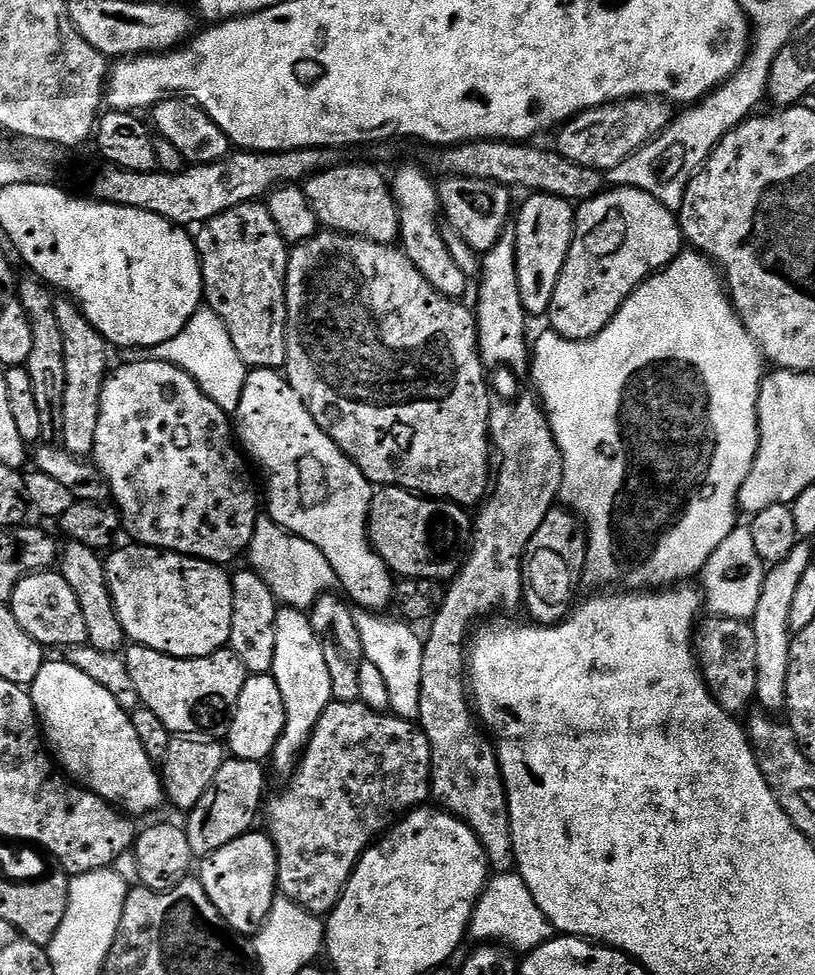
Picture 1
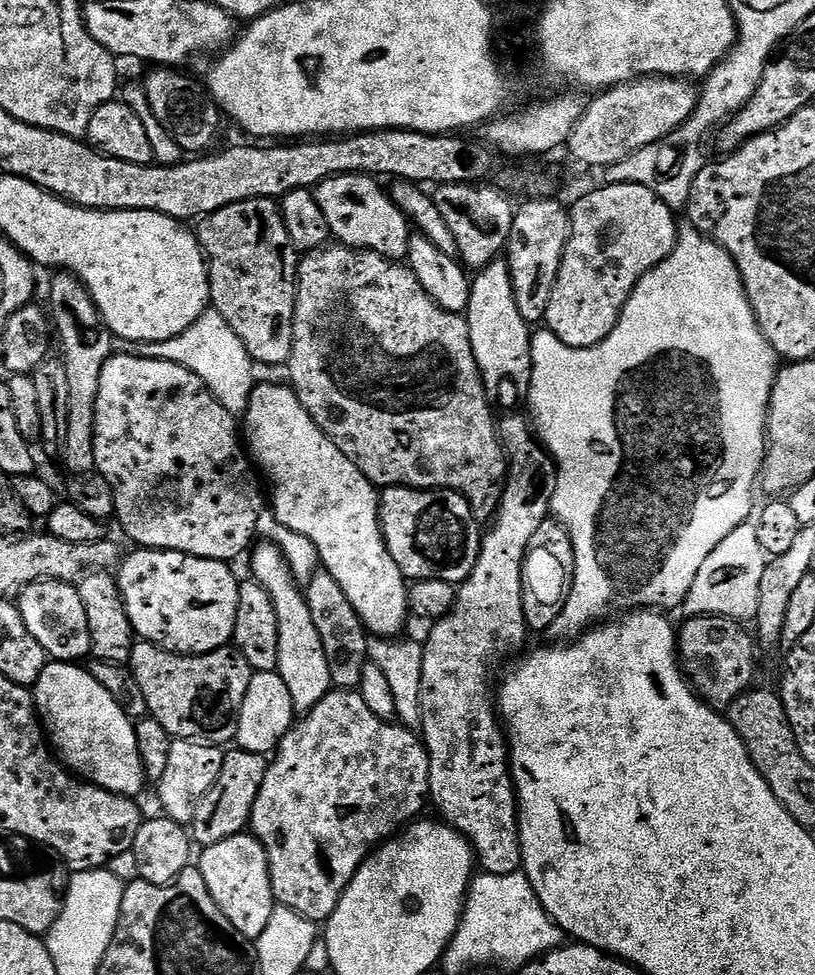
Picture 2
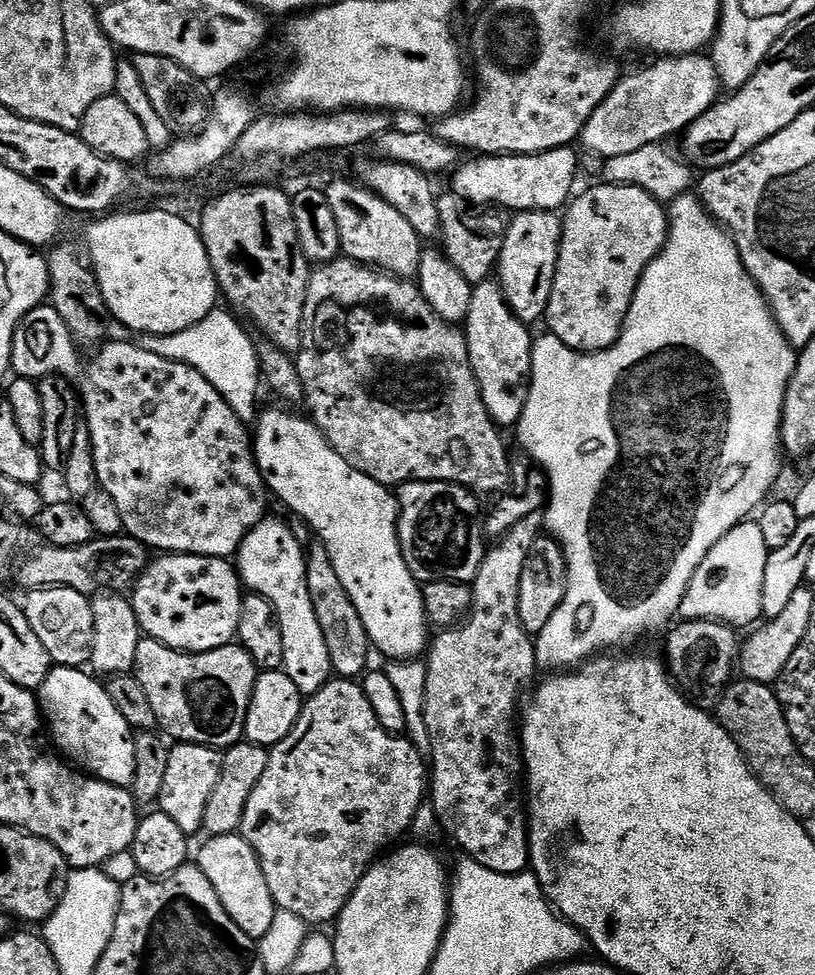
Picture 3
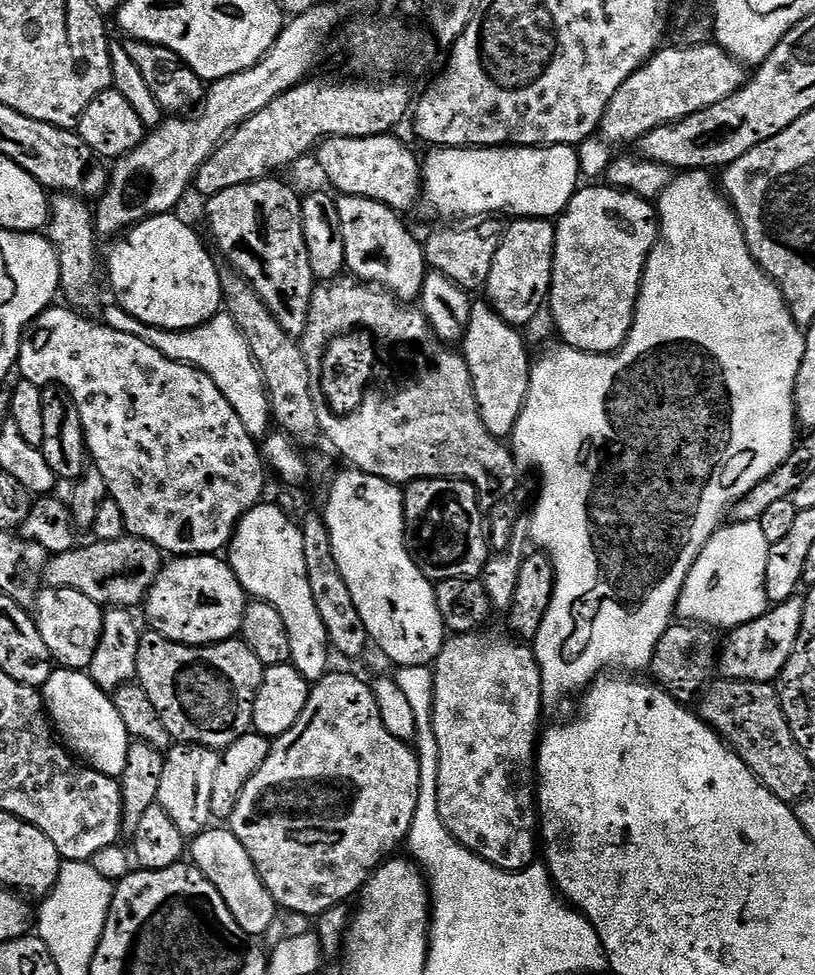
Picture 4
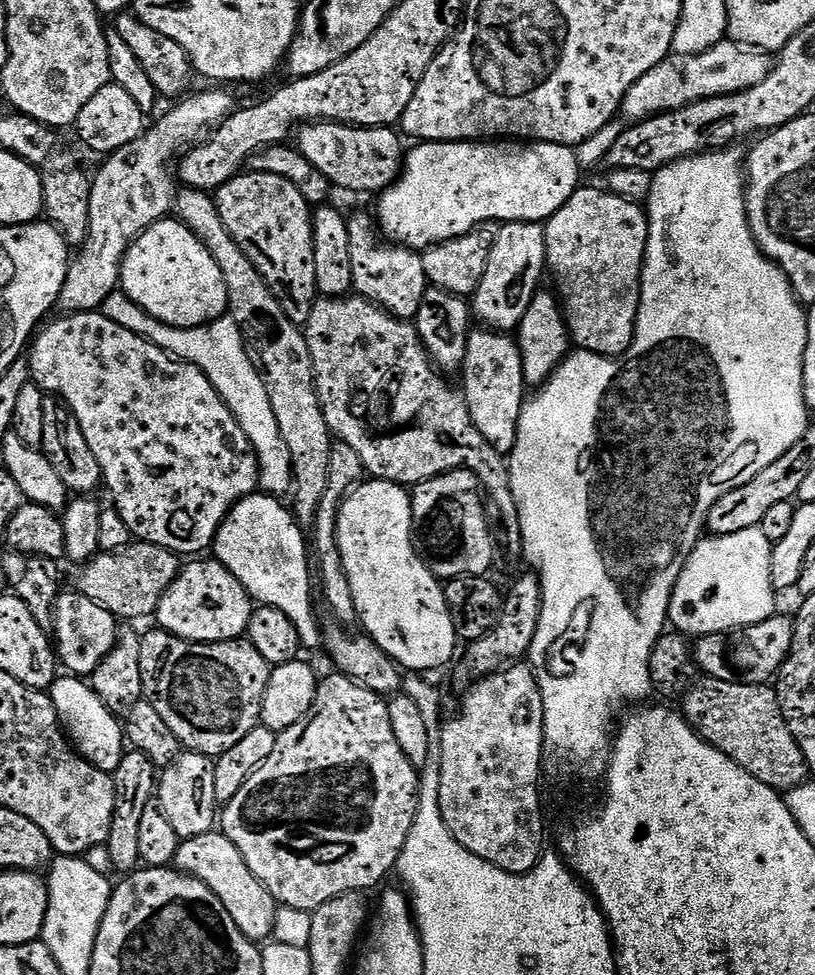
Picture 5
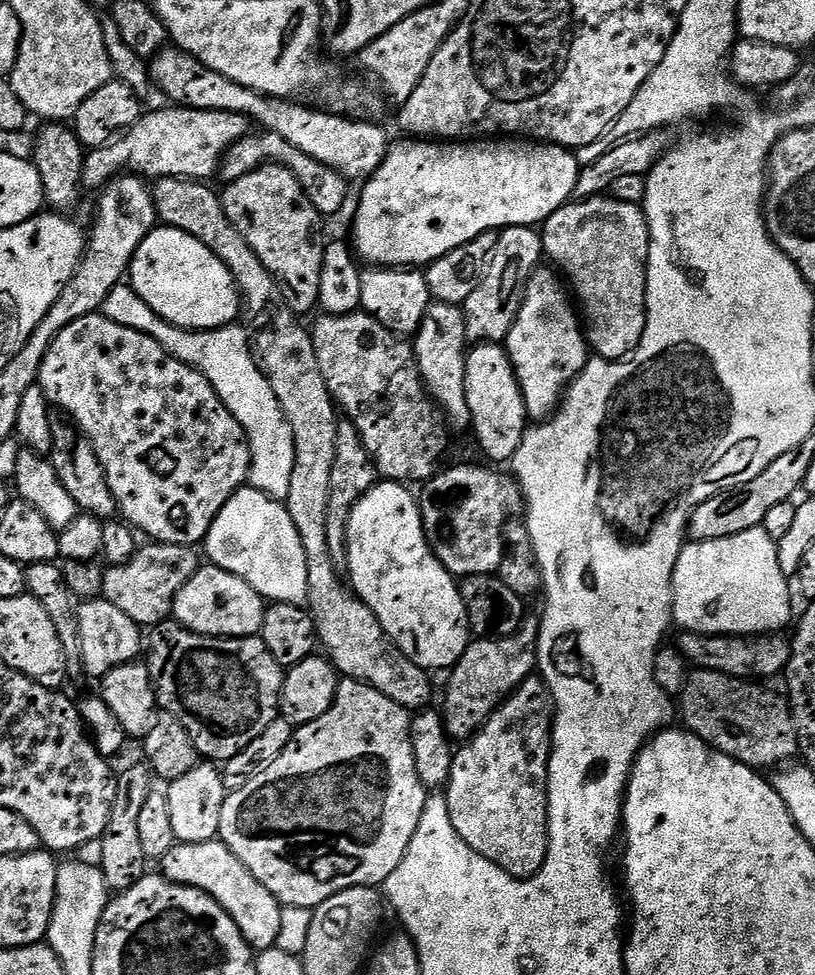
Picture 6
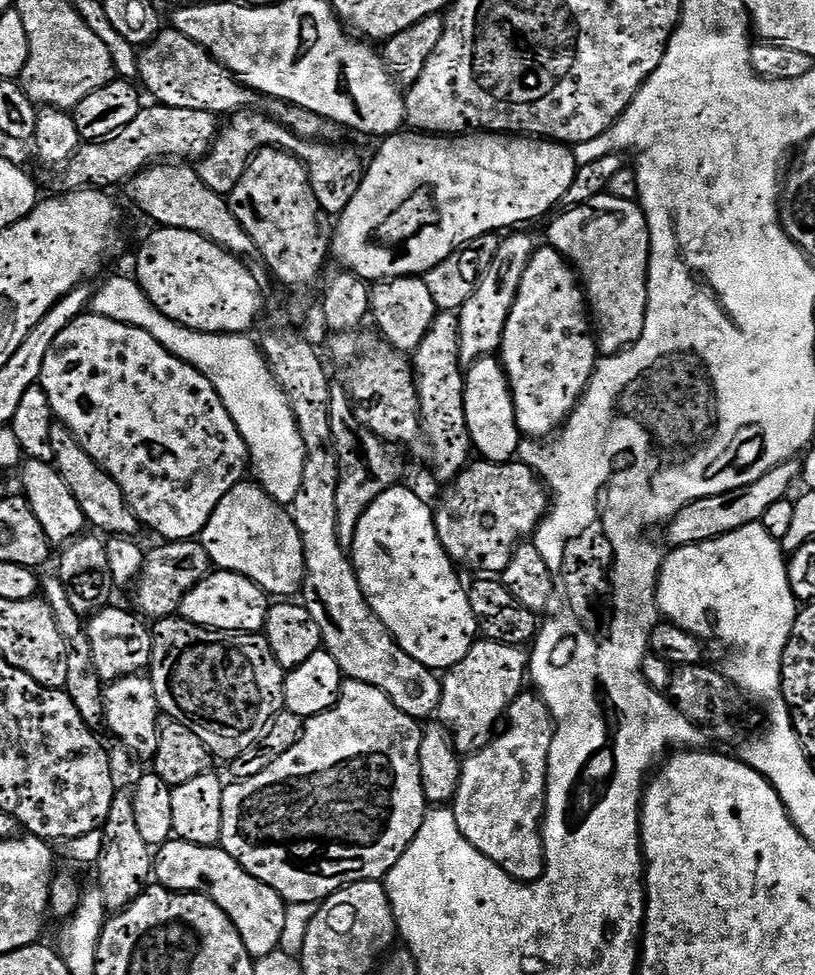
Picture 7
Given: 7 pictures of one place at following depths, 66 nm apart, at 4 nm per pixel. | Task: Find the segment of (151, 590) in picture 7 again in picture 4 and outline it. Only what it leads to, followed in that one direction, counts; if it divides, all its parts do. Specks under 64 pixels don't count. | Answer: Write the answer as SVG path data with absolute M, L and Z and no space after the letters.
M131 534L110 542L96 540L91 543L85 548L77 546L69 552L49 555L48 563L44 565L43 583L49 588L78 590L95 604L108 608L132 610L135 604L136 607L143 605L162 567L160 549Z

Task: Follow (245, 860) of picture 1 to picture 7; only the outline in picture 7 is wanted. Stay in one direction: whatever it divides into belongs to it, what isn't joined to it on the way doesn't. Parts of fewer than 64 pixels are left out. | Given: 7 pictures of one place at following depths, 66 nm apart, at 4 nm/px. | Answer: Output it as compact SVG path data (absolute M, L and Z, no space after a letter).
M175 838L161 844L154 856L154 876L159 887L169 888L171 892L198 892L208 896L234 922L246 950L253 958L269 955L280 947L282 930L285 929L288 904L270 886L266 886L258 878L254 878L237 860L230 858L219 846L207 848L191 844Z

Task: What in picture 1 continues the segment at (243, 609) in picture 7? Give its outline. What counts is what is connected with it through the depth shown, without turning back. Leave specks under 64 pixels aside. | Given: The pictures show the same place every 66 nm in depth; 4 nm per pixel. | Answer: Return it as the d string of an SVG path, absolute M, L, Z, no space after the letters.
M117 547L109 551L104 560L108 589L114 598L114 610L118 614L118 622L122 622L125 637L132 644L141 644L150 650L158 650L162 654L183 660L206 658L221 651L230 638L232 582L229 573L211 560L198 560L195 556L183 556L181 552L131 547Z

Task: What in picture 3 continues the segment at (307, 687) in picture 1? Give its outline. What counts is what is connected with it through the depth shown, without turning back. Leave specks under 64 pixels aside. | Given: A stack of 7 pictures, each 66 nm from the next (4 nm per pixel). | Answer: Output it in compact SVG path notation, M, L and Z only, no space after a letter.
M265 518L253 524L246 534L234 557L234 567L249 593L264 596L271 602L282 630L282 670L298 686L301 696L313 696L333 679L334 673L326 638L322 638L322 626L318 626L310 602L310 590L306 590L306 552L302 544L300 548L295 534L282 521Z

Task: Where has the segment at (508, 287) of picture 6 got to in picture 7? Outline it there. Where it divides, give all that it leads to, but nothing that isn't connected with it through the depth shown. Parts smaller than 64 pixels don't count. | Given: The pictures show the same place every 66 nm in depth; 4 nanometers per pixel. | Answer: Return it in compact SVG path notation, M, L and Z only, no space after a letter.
M513 231L501 239L498 254L494 254L494 262L482 278L478 290L474 290L474 294L470 294L470 302L460 308L460 362L465 366L478 362L483 356L496 356L500 351L518 286L522 286L522 274L526 274L526 266L530 266L534 251L531 238L520 232L523 231Z

